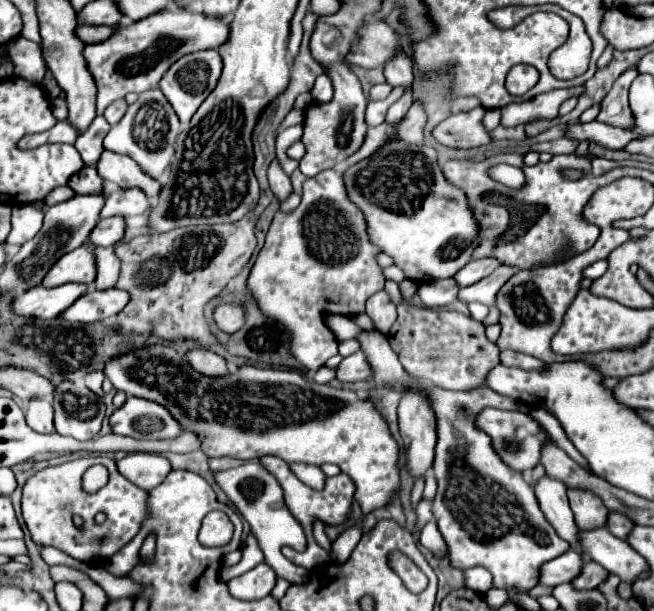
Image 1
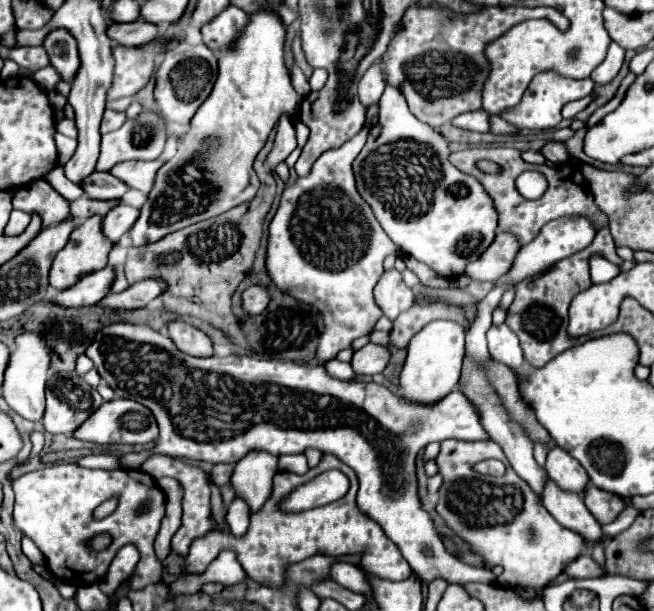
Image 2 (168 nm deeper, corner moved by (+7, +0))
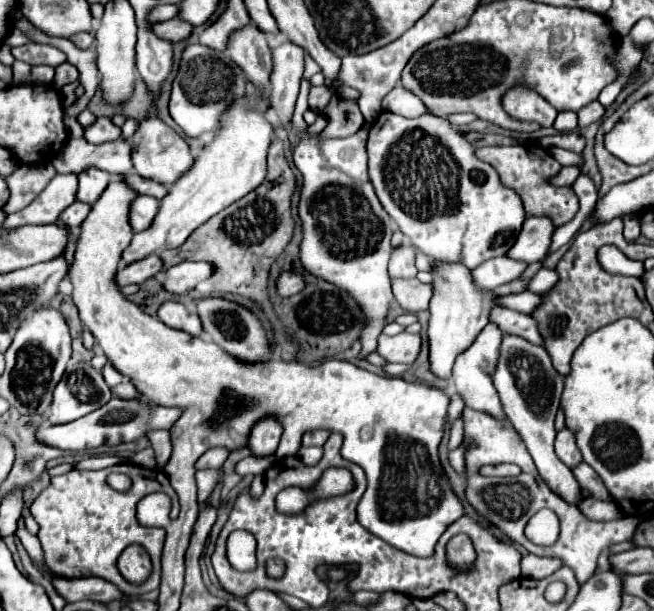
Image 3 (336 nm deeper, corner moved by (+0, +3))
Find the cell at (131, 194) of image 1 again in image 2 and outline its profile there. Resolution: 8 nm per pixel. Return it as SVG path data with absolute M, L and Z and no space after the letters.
M82 196L80 200L74 200L70 204L70 214L80 222L90 216L104 216L106 212L114 208L114 204L120 204L120 202L122 200L92 200L92 198Z

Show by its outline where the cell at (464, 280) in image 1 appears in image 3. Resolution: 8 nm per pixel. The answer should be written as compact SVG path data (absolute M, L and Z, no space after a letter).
M527 217L519 237L517 245L507 253L509 257L517 257L519 261L543 261L551 247L551 237L557 227L549 217Z

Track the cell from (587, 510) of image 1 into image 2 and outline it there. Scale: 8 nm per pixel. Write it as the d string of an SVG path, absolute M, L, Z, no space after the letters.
M554 448L548 454L548 460L546 460L544 468L546 468L550 480L556 482L556 486L560 490L564 490L564 492L572 492L572 494L584 496L586 488L590 486L586 470L578 464L578 460L574 460L562 448Z

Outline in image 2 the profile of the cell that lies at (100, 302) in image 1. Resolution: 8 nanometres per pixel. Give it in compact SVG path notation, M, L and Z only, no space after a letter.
M142 280L142 282L136 282L136 284L128 286L120 294L108 294L108 296L104 296L98 302L98 306L100 308L112 308L112 310L120 310L120 308L126 308L126 310L144 308L156 296L160 296L160 292L164 288L166 288L166 284L162 284L162 280Z

